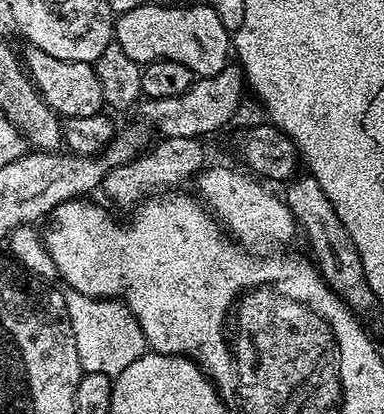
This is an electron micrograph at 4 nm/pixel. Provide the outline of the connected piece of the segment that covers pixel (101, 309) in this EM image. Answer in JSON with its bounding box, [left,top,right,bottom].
[64,290,145,376]

